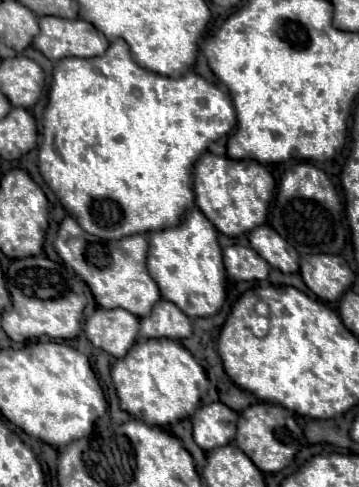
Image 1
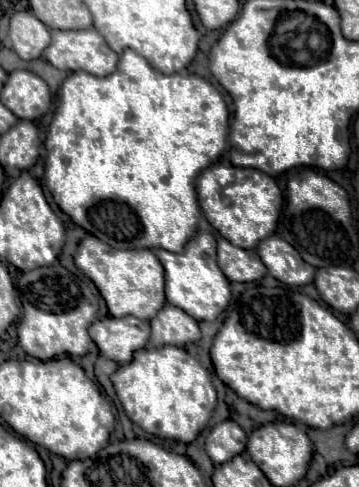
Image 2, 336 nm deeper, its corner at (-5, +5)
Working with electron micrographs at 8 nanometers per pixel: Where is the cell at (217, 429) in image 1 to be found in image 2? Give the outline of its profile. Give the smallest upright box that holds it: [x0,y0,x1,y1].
[205,420,247,464]

